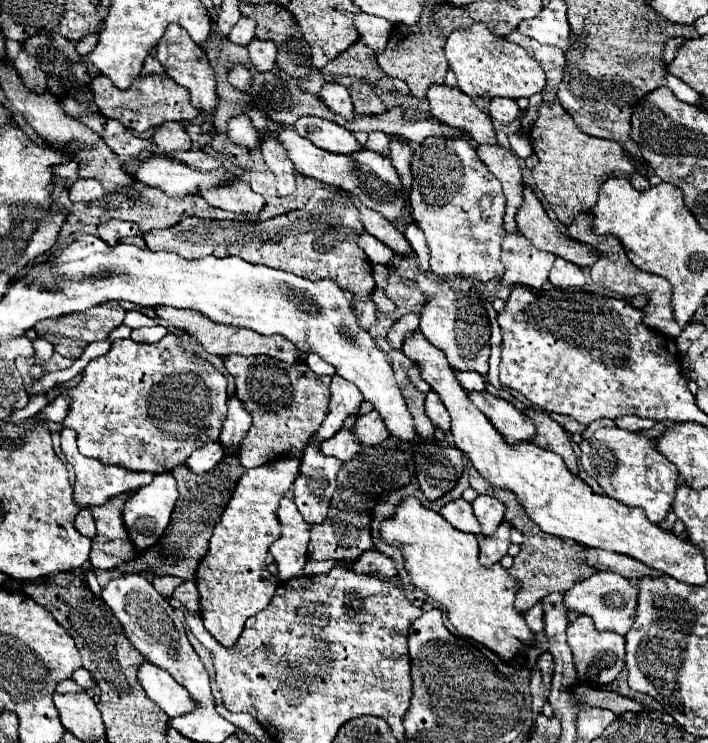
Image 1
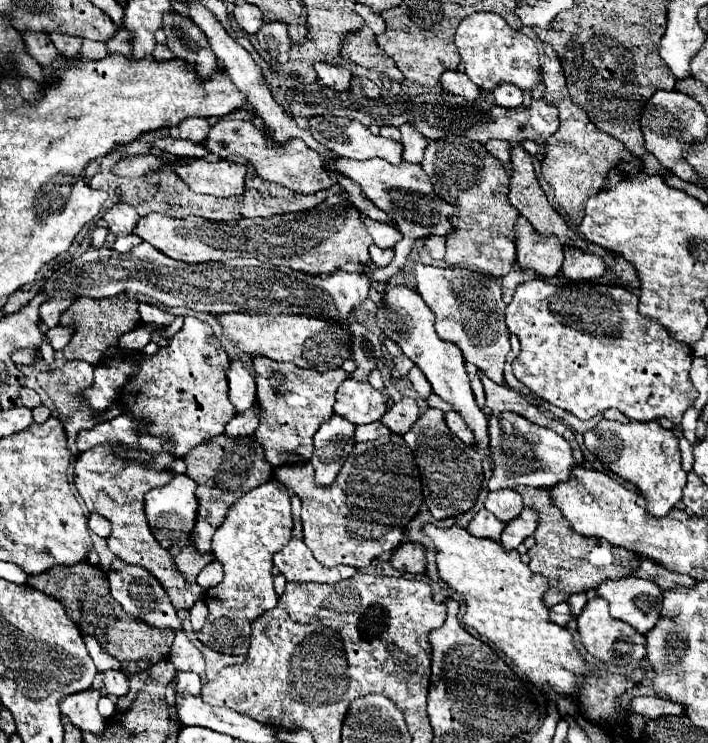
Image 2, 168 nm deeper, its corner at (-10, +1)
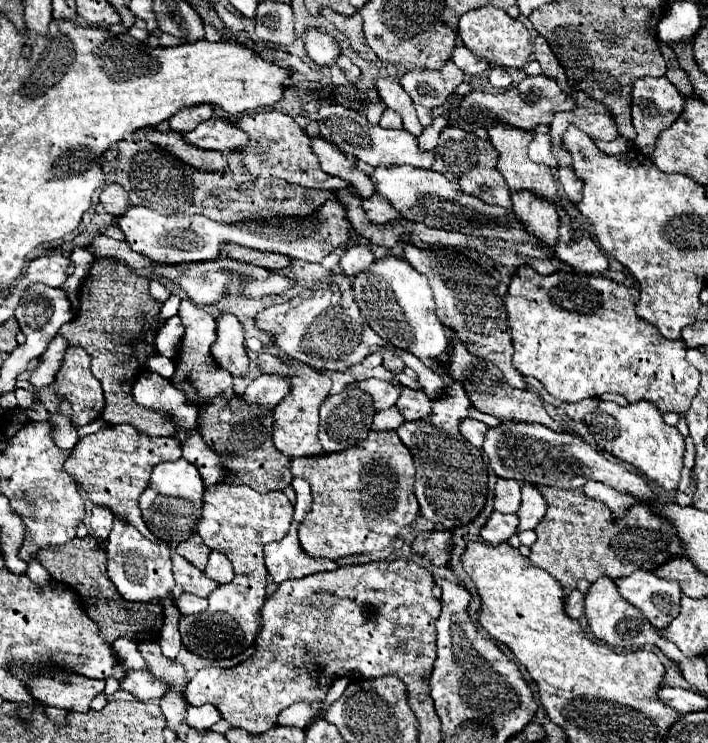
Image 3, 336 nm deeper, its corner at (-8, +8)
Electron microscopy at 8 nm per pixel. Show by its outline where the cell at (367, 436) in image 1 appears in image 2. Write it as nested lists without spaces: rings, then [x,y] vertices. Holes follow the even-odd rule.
[[[401,399],[397,401],[385,415],[383,415],[383,423],[393,431],[393,433],[399,433],[399,435],[405,435],[411,425],[419,419],[421,415],[421,409],[417,405],[415,399]]]

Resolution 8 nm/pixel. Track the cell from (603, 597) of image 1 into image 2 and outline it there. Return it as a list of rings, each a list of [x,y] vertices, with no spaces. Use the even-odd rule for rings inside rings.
[[[639,577],[605,581],[597,595],[609,601],[611,617],[627,621],[639,633],[649,633],[659,621],[663,589],[657,583]]]

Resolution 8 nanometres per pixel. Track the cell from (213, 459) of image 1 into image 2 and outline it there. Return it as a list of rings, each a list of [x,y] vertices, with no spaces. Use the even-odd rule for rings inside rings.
[[[255,403],[251,409],[237,413],[229,423],[227,423],[227,437],[241,437],[245,433],[255,433],[259,427],[259,403]]]

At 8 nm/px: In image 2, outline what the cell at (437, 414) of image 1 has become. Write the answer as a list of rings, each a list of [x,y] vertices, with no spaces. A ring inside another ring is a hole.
[[[449,411],[445,413],[445,421],[447,421],[447,427],[467,445],[475,445],[475,435],[471,435],[471,429],[465,425],[465,421],[461,419],[459,413],[455,411]]]

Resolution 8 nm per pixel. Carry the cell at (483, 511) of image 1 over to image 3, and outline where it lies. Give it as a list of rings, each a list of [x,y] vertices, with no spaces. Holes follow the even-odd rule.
[[[499,478],[495,484],[493,508],[501,514],[513,514],[519,510],[521,504],[521,486],[517,480],[503,480]]]

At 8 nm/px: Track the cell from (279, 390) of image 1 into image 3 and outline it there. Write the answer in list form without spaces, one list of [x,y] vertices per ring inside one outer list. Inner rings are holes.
[[[267,352],[259,354],[257,364],[259,364],[259,370],[263,374],[277,374],[277,376],[289,378],[289,382],[291,382],[289,394],[273,408],[273,444],[275,444],[275,448],[289,458],[319,456],[323,452],[321,444],[317,440],[319,406],[329,396],[331,378],[305,366],[303,362],[289,362],[289,360],[283,360],[281,356],[273,356]]]

